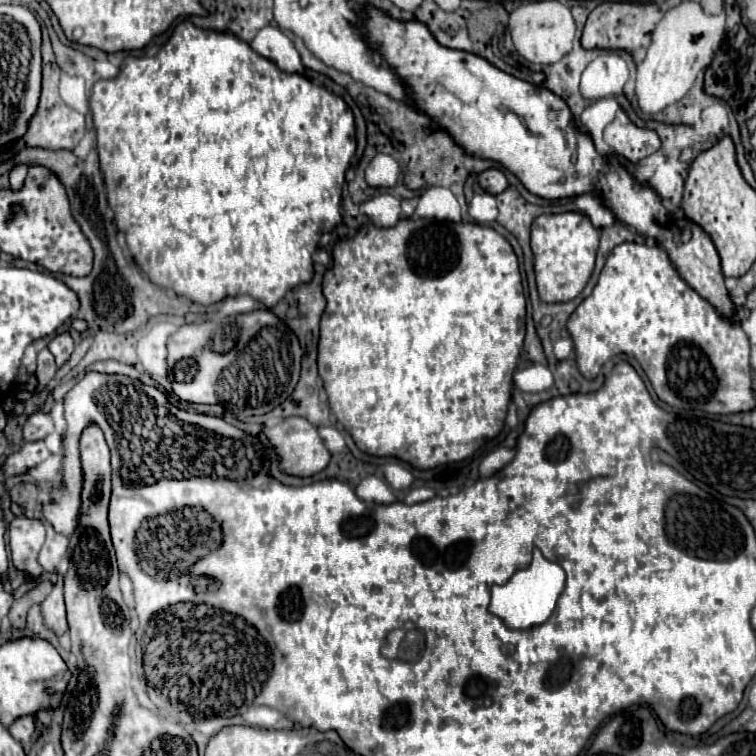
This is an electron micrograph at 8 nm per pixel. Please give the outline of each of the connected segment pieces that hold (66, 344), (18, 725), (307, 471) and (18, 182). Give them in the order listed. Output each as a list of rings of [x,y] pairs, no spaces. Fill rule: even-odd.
[[[66,332],[66,334],[56,336],[56,338],[48,344],[48,350],[52,352],[52,356],[54,356],[54,360],[56,360],[56,366],[60,368],[60,366],[70,358],[70,354],[72,354],[72,350],[74,350],[74,342],[72,342],[70,334]]]
[[[24,716],[24,718],[18,718],[8,730],[10,730],[10,734],[12,734],[18,742],[30,744],[32,734],[36,732],[36,722],[34,722],[32,716]]]
[[[292,416],[292,418],[286,418],[278,426],[266,428],[264,432],[266,432],[266,436],[270,438],[270,442],[274,444],[276,452],[280,456],[280,468],[284,472],[288,472],[288,474],[314,476],[314,474],[322,472],[328,466],[328,462],[330,462],[330,452],[324,446],[324,442],[322,442],[322,438],[318,434],[318,428],[314,424],[310,424],[306,418]]]
[[[17,165],[9,173],[10,188],[12,190],[20,189],[24,183],[28,171],[26,165]]]

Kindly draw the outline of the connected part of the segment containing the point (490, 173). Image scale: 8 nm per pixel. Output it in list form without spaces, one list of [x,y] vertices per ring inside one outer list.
[[[488,168],[488,170],[480,172],[478,174],[478,182],[490,194],[500,194],[500,192],[504,192],[508,188],[506,176],[500,170],[496,170],[496,168]]]

